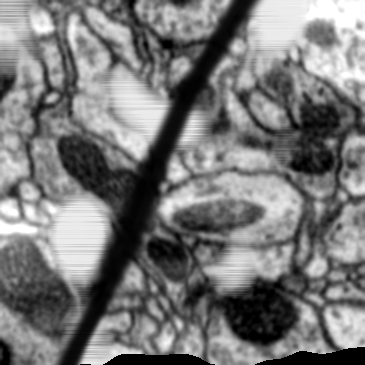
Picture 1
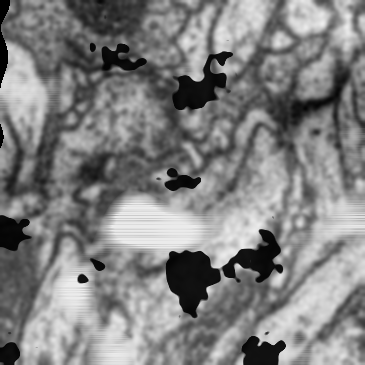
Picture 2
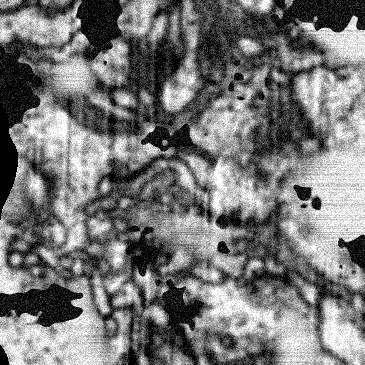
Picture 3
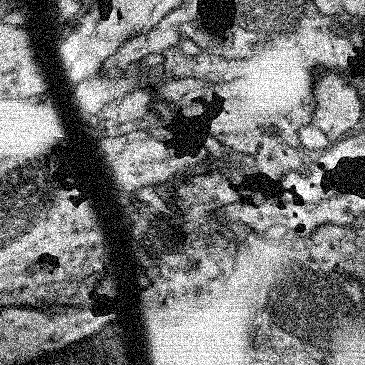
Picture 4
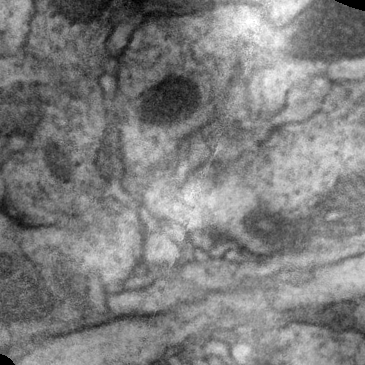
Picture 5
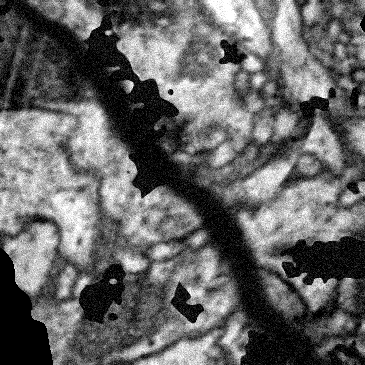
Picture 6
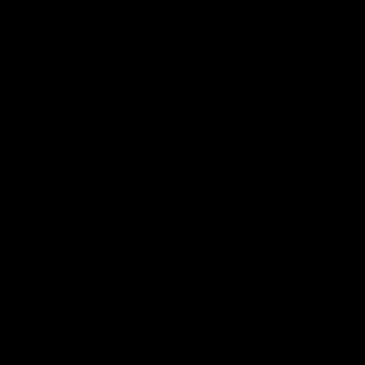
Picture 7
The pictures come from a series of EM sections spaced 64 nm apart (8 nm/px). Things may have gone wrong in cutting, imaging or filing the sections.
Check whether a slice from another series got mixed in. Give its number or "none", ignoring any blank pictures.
1

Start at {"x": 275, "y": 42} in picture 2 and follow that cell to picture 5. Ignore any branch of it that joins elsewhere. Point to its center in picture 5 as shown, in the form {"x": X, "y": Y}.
{"x": 17, "y": 142}

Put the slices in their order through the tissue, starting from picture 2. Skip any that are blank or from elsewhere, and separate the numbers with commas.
2, 4, 5, 6, 3

